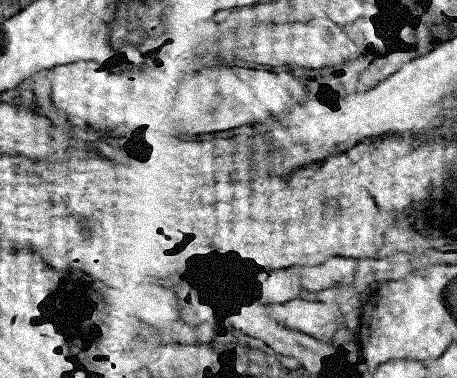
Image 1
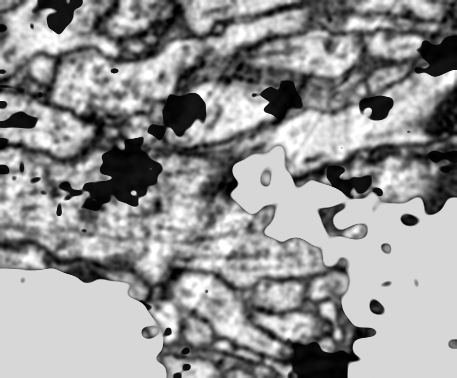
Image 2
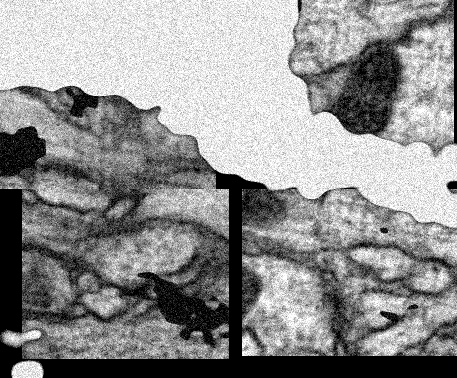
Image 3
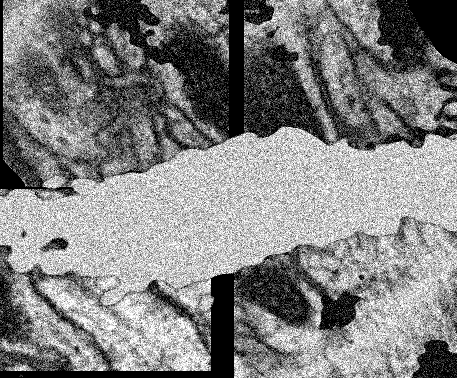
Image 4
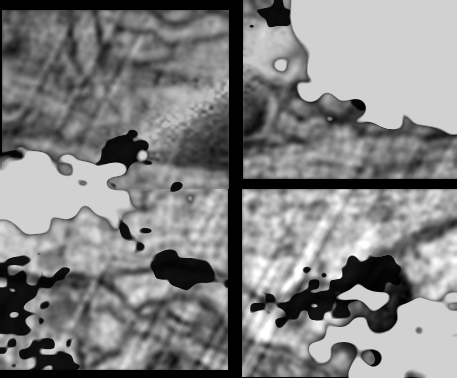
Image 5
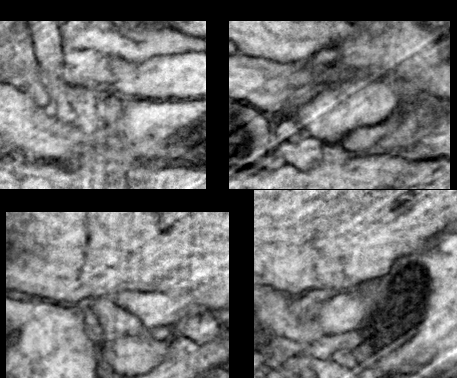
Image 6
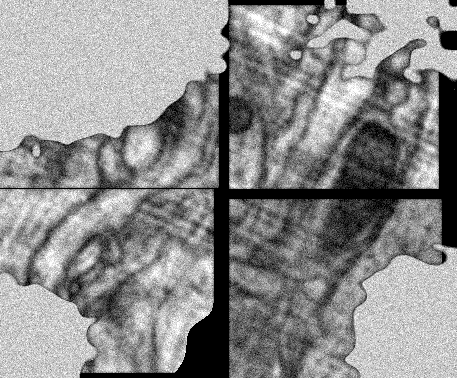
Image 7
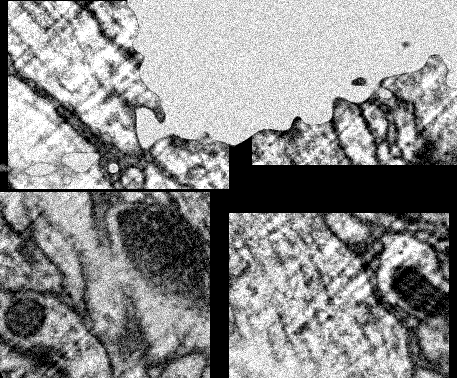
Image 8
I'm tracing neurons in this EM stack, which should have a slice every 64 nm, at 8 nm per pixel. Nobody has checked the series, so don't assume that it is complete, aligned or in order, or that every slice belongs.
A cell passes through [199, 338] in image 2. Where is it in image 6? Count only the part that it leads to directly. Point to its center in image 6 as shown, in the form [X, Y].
[307, 309]

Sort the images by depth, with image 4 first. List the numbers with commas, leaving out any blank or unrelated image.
4, 8, 7, 5, 6, 3, 1, 2

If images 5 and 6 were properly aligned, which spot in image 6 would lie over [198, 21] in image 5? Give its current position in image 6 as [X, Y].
[162, 40]

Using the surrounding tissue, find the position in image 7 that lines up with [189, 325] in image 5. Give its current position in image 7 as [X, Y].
[96, 265]

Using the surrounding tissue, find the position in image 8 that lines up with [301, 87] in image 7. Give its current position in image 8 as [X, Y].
[38, 243]

